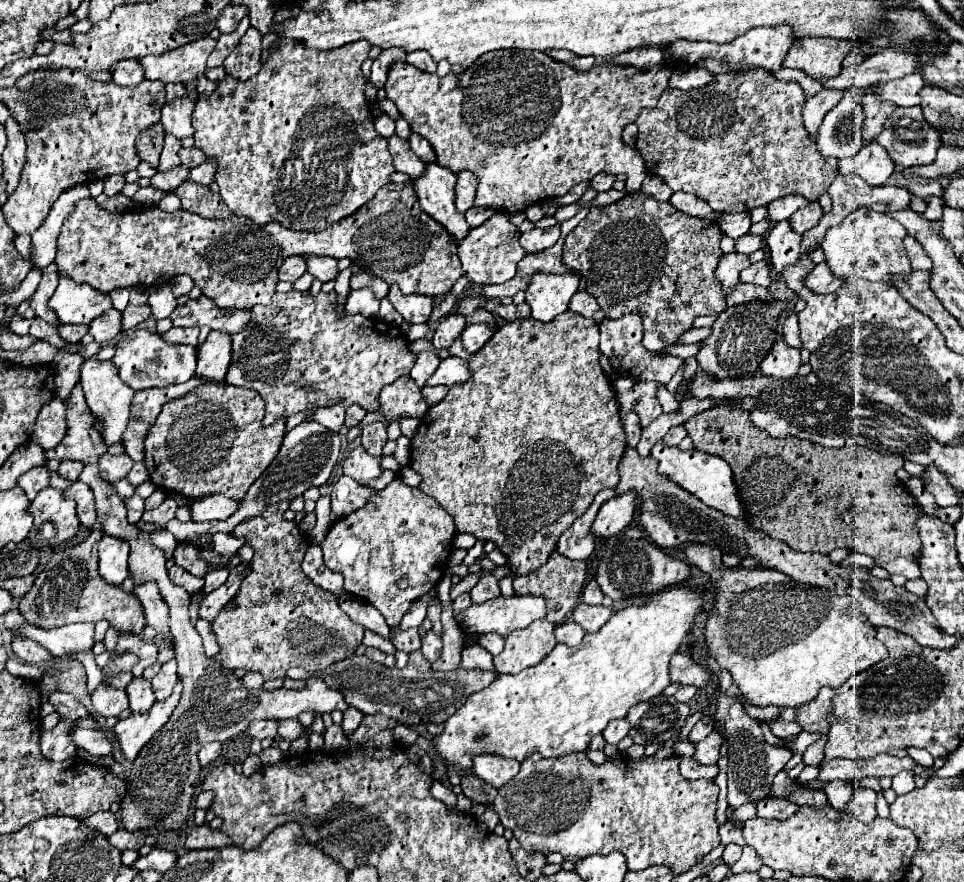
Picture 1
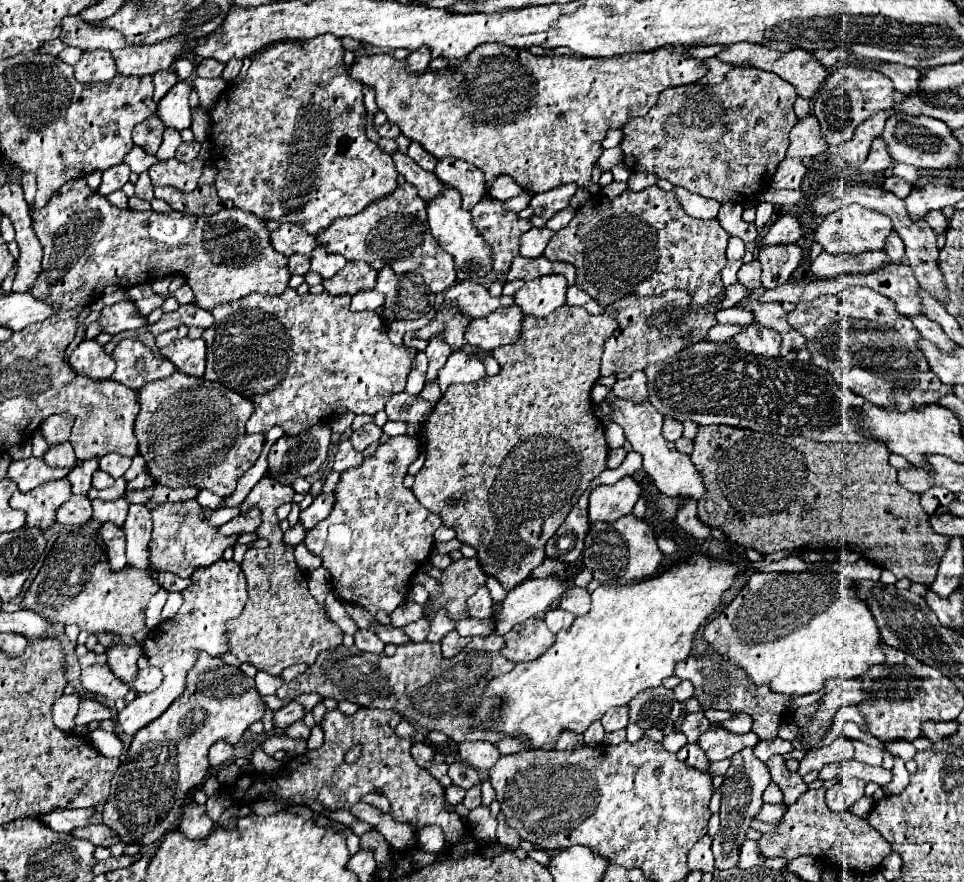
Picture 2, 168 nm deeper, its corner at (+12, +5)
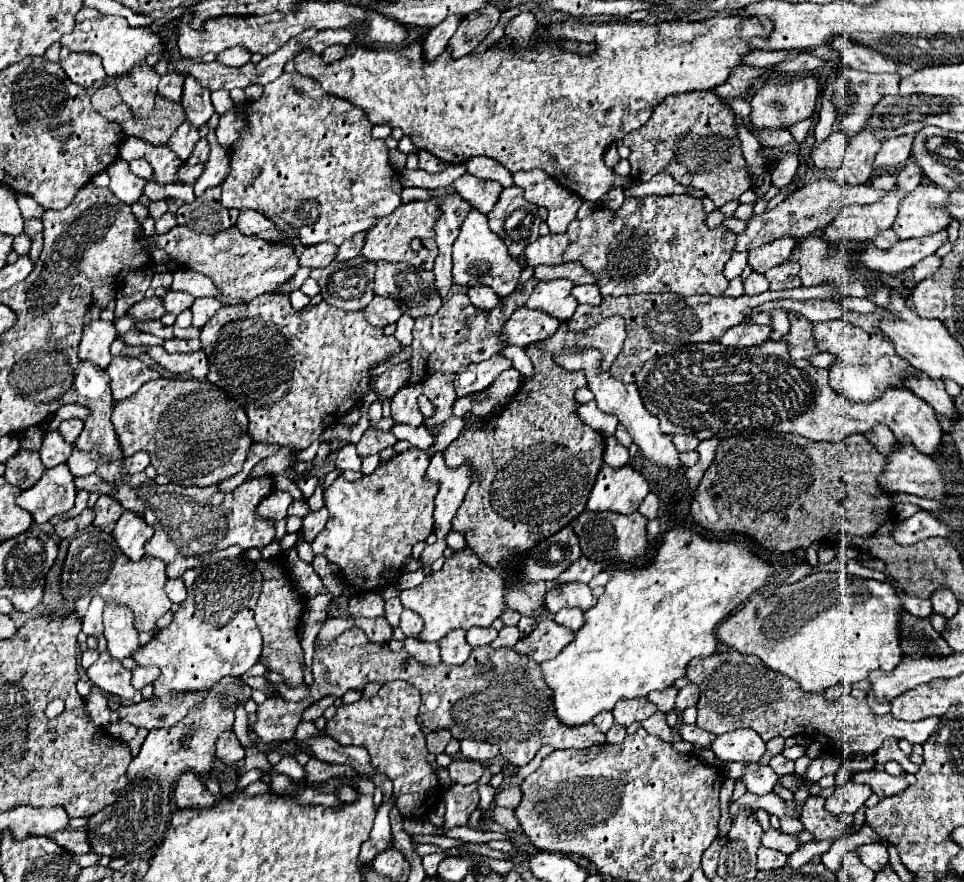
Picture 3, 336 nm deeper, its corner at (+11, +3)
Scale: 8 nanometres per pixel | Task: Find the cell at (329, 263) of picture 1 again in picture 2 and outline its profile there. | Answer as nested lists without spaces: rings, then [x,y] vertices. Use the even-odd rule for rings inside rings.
[[[266,220],[266,228],[270,232],[272,248],[284,256],[292,254],[312,254],[312,244],[316,244],[316,236],[308,234],[302,226],[298,224],[280,224],[276,220]]]

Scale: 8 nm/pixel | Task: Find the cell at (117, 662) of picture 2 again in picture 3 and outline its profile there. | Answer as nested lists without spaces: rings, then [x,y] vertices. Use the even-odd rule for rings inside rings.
[[[105,604],[103,624],[105,624],[107,650],[113,660],[123,662],[125,658],[131,658],[133,652],[139,650],[137,630],[133,626],[133,614],[129,608],[117,604],[113,606]]]

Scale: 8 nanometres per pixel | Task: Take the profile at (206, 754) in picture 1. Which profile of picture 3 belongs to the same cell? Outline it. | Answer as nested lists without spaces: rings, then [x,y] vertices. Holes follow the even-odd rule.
[[[225,732],[221,734],[221,738],[217,740],[217,758],[223,762],[223,764],[229,764],[229,766],[235,766],[239,760],[243,760],[245,756],[245,750],[243,746],[239,744],[235,732]]]

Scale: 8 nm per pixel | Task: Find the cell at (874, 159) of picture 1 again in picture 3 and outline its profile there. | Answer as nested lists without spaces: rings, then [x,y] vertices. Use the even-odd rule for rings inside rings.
[[[897,136],[889,138],[881,144],[879,154],[875,156],[875,164],[879,168],[891,168],[891,166],[903,166],[905,160],[911,154],[911,142],[913,136]]]

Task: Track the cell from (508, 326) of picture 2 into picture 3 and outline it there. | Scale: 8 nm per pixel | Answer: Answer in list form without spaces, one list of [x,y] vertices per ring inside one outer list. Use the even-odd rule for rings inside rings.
[[[517,308],[511,318],[503,324],[503,328],[497,332],[499,340],[507,346],[529,346],[533,342],[541,342],[549,338],[561,322],[545,312],[529,310],[529,308]]]

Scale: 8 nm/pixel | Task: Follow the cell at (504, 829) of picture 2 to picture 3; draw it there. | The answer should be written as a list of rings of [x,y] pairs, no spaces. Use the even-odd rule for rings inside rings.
[[[495,806],[495,808],[493,808],[493,818],[495,818],[495,822],[501,824],[507,832],[515,832],[515,830],[519,828],[519,822],[517,822],[513,810],[509,810],[509,808]]]

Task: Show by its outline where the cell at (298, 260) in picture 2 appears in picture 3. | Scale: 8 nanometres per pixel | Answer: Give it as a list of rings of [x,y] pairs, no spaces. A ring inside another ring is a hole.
[[[313,244],[307,246],[299,256],[299,266],[307,268],[325,268],[333,262],[333,256],[337,252],[337,246],[333,244]]]

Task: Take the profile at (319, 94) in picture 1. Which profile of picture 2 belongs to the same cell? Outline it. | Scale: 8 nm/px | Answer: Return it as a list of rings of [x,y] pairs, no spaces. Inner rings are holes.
[[[316,36],[308,42],[292,44],[292,42],[280,42],[274,46],[268,46],[266,52],[262,52],[256,60],[252,60],[248,68],[248,76],[238,86],[227,86],[222,93],[222,98],[216,102],[216,106],[210,112],[210,142],[214,146],[214,164],[218,168],[218,176],[214,186],[218,188],[218,196],[222,200],[232,200],[234,206],[256,214],[258,218],[272,218],[276,222],[294,222],[300,224],[308,234],[320,234],[324,228],[328,228],[336,218],[352,216],[362,212],[368,204],[374,200],[380,200],[388,194],[392,194],[398,188],[398,172],[392,162],[392,156],[384,154],[376,142],[370,142],[366,138],[366,108],[364,108],[364,86],[350,78],[346,64],[344,64],[344,48],[340,44],[340,38],[336,36]]]

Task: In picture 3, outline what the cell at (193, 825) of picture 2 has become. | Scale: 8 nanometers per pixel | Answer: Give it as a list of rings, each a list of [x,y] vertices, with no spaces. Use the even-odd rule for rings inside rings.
[[[185,772],[177,782],[175,802],[177,802],[177,808],[203,810],[203,808],[211,808],[215,804],[215,798],[207,792],[203,780],[197,778],[197,774]]]

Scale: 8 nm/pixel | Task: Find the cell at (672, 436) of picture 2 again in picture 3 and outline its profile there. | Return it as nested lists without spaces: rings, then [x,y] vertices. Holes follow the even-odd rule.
[[[675,434],[673,436],[673,444],[675,444],[675,448],[679,452],[685,452],[685,450],[695,450],[697,444],[699,444],[699,440],[693,438],[691,434]]]

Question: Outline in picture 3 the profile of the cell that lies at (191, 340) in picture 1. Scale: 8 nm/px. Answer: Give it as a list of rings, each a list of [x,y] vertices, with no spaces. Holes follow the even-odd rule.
[[[173,338],[173,340],[165,340],[163,348],[167,352],[193,352],[193,350],[199,350],[201,344],[199,344],[199,340],[179,340],[179,338]]]

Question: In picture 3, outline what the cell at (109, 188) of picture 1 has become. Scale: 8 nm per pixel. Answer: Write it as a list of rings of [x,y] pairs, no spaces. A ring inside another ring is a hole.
[[[117,158],[117,162],[113,162],[113,166],[109,166],[105,172],[111,178],[109,190],[113,192],[115,198],[119,198],[125,204],[133,204],[139,200],[141,190],[145,186],[145,180],[135,176],[129,170],[129,162],[125,162],[123,158]]]

